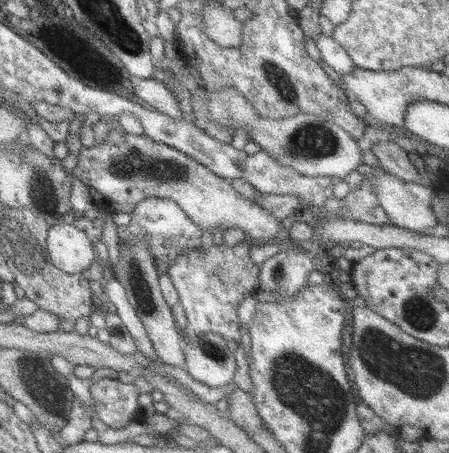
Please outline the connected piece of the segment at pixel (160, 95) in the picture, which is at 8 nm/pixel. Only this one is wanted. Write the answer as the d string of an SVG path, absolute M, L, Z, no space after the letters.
M129 77L130 90L133 96L142 100L150 106L151 109L161 112L174 120L181 120L182 113L180 112L179 104L172 98L172 94L166 90L166 86L162 82L155 81L154 78L140 79Z

